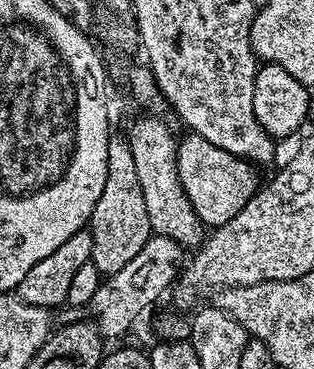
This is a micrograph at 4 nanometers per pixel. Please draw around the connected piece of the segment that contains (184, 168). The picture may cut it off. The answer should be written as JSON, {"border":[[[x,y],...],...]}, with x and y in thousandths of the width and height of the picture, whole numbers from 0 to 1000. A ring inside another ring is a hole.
{"border":[[[599,358],[596,374],[567,385],[564,463],[576,485],[576,507],[634,585],[634,596],[659,615],[713,610],[793,539],[831,499],[831,482],[812,472],[815,450],[777,425],[742,420],[729,409],[704,409],[704,398],[678,398],[666,377]]]}

